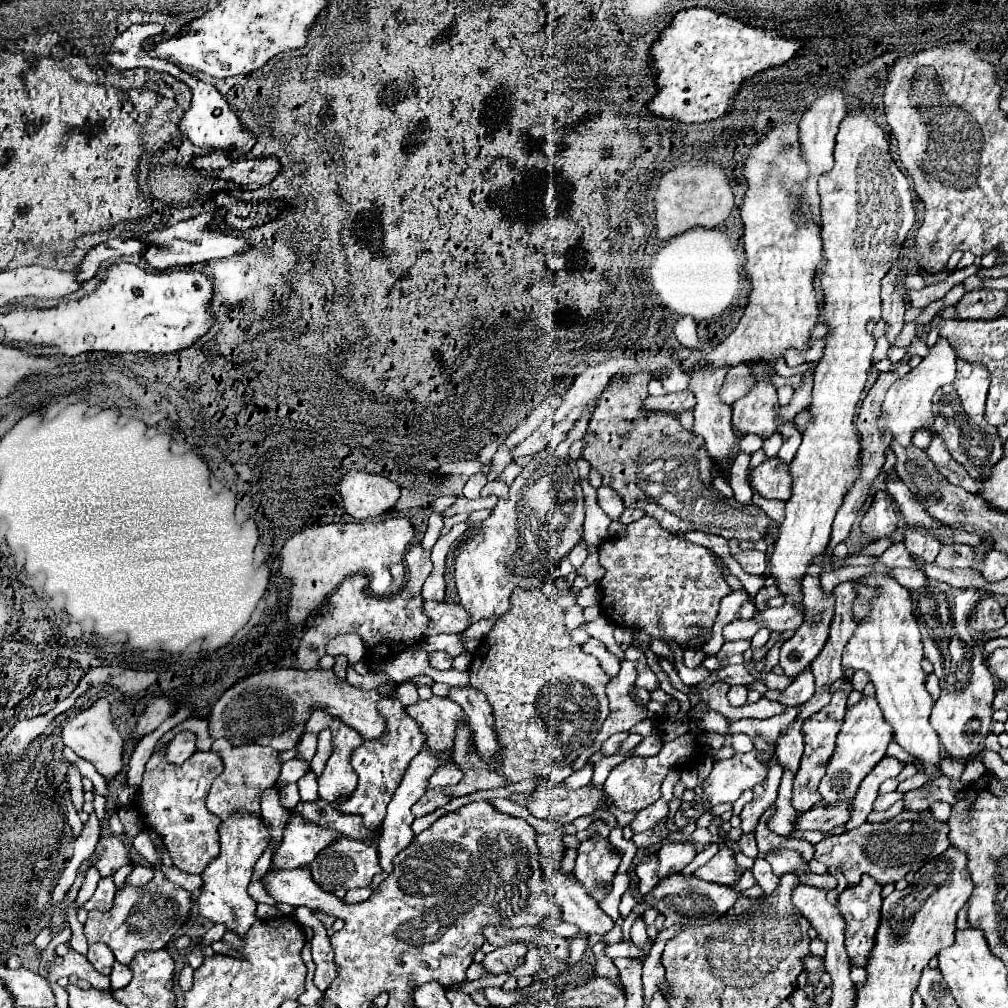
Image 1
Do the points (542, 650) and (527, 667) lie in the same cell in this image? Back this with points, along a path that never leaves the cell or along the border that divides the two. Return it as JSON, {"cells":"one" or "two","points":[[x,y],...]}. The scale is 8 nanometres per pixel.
{"cells":"one","points":[[533,658]]}

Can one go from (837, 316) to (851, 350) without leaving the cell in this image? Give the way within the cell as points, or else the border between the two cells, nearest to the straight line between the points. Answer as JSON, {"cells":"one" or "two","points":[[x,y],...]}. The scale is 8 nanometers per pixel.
{"cells":"one","points":[[849,334]]}

